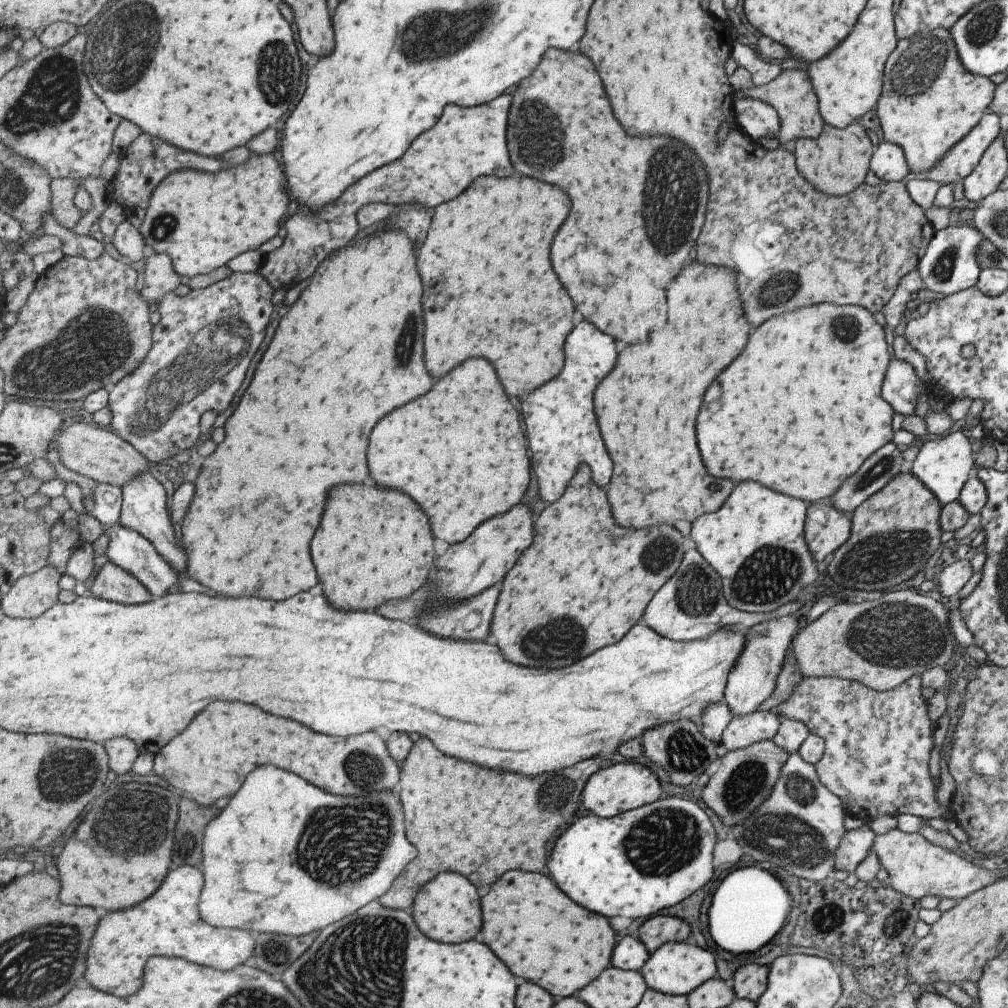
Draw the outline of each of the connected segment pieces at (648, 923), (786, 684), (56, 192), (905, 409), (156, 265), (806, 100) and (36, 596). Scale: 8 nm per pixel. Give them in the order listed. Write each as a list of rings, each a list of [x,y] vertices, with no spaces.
[[[657,915],[645,920],[636,929],[635,936],[650,955],[665,943],[683,942],[689,936],[689,926],[679,918]]]
[[[791,643],[789,648],[785,650],[785,656],[783,656],[783,666],[781,666],[781,672],[777,675],[775,686],[771,691],[771,694],[767,698],[764,698],[760,705],[757,705],[759,711],[774,711],[776,706],[790,697],[792,690],[800,683],[803,678],[796,671],[795,661],[791,656]]]
[[[65,177],[53,179],[52,212],[58,223],[66,229],[75,229],[81,218],[81,210],[75,206],[75,192],[82,187],[81,180]]]
[[[897,359],[889,361],[880,388],[881,398],[889,403],[892,411],[901,416],[913,415],[913,406],[919,395],[928,396],[927,382],[921,388],[917,384],[917,376],[905,362]]]
[[[150,252],[145,264],[142,296],[155,305],[166,294],[179,288],[181,275],[175,270],[174,262],[167,253]]]
[[[799,68],[784,69],[764,85],[746,90],[735,91],[735,97],[753,97],[766,102],[775,109],[780,122],[778,132],[778,142],[785,143],[787,140],[797,140],[798,138],[814,139],[819,136],[821,129],[825,125],[818,111],[818,100],[810,83],[808,72]]]
[[[49,565],[35,574],[21,577],[9,594],[4,595],[1,608],[16,619],[40,617],[58,603],[61,578],[62,572]]]

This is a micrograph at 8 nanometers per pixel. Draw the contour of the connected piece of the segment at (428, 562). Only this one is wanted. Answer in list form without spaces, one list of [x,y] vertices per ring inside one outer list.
[[[367,484],[339,486],[329,494],[321,530],[313,538],[313,560],[333,606],[373,610],[383,602],[409,598],[430,580],[435,558],[429,516],[409,494]]]

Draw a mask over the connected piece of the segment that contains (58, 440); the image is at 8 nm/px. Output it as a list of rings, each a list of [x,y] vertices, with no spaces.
[[[78,419],[68,421],[50,443],[57,445],[59,460],[69,470],[87,476],[98,483],[107,483],[123,488],[138,475],[149,472],[149,459],[136,446],[122,439],[111,428],[100,427],[90,419],[82,424]]]

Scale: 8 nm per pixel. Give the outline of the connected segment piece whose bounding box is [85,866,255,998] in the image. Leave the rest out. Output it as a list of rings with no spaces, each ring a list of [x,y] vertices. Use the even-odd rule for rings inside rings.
[[[179,866],[177,870],[173,870],[173,874],[169,874],[169,878],[165,880],[165,886],[161,886],[161,890],[153,898],[149,898],[149,902],[141,902],[131,910],[105,914],[105,918],[98,926],[97,938],[92,938],[93,946],[89,948],[89,970],[85,972],[85,978],[93,986],[97,986],[105,992],[127,998],[127,996],[135,994],[137,990],[141,990],[143,968],[145,968],[145,962],[152,956],[159,956],[159,954],[181,956],[181,958],[189,958],[201,966],[213,966],[219,970],[229,970],[229,968],[233,970],[235,966],[245,964],[253,956],[253,950],[255,950],[255,940],[253,940],[251,932],[239,930],[239,928],[213,928],[213,926],[205,924],[199,916],[199,898],[201,898],[203,884],[205,884],[205,878],[199,868]]]

